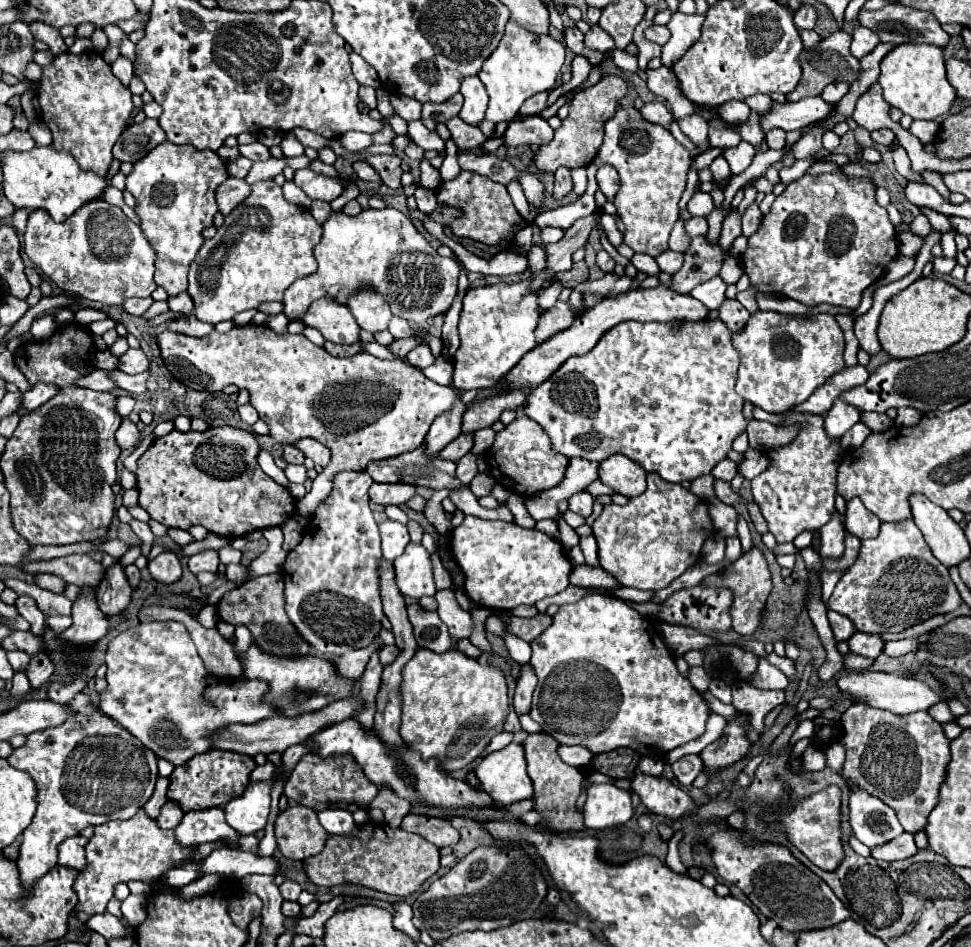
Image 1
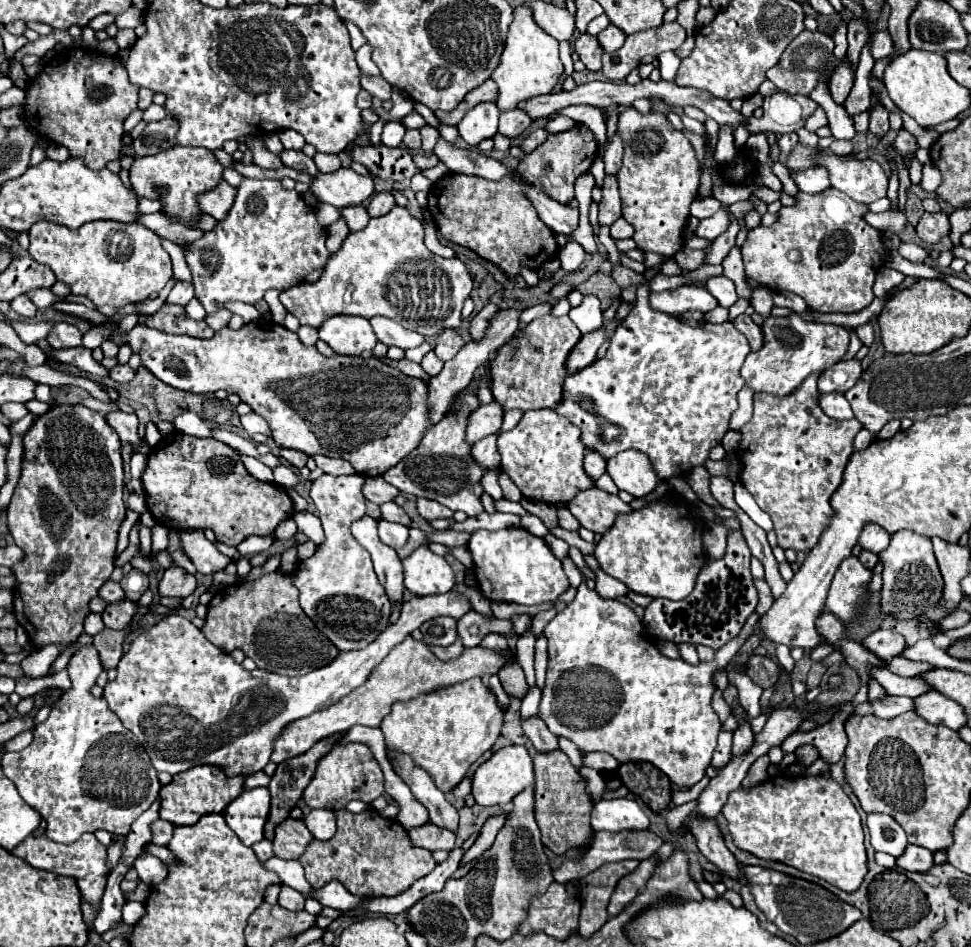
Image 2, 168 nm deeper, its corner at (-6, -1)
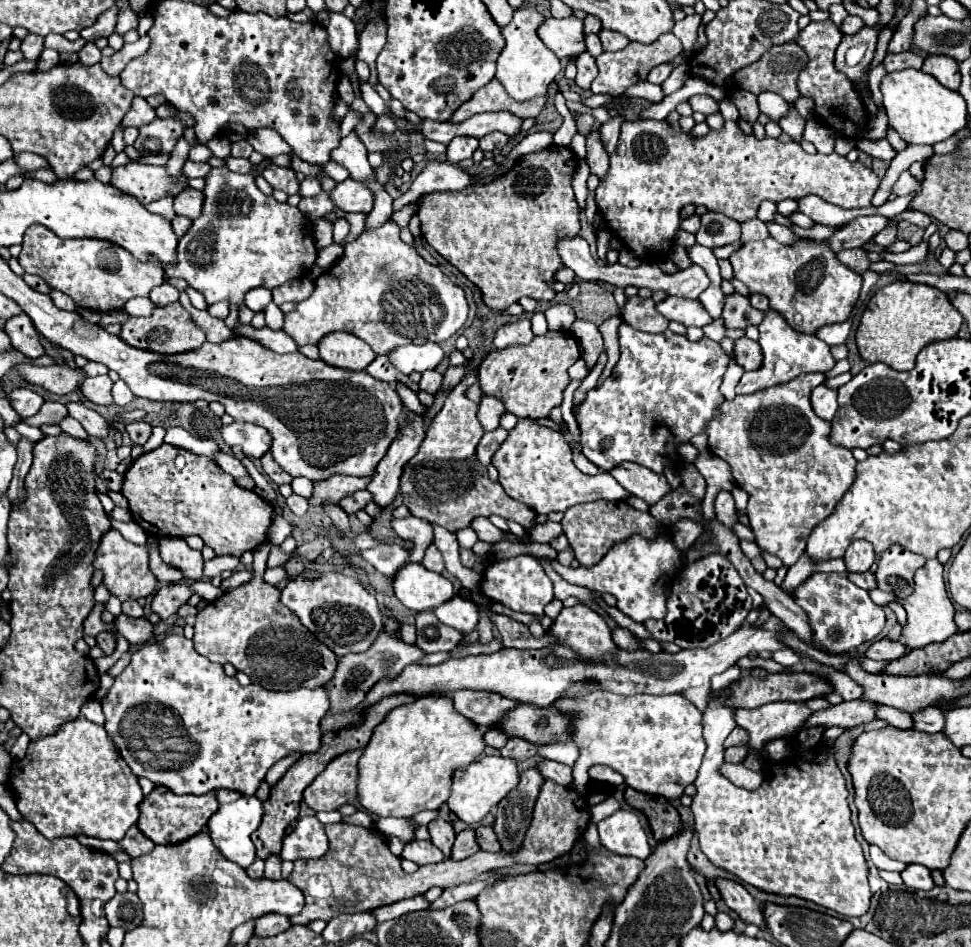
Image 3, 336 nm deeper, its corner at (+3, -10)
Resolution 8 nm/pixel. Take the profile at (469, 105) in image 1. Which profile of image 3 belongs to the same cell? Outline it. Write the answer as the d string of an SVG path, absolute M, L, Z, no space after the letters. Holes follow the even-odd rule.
M457 136L449 146L447 146L447 160L457 164L465 158L471 158L473 152L477 150L477 144L479 140L473 140L473 138L465 138L465 136Z

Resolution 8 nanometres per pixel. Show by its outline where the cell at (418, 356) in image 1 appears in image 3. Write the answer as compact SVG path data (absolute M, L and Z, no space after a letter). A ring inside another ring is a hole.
M433 370L433 372L425 372L425 374L423 374L423 378L421 378L421 382L419 382L419 388L421 388L423 392L429 392L429 394L435 396L435 394L439 392L441 384L443 384L443 376L441 376L437 370Z

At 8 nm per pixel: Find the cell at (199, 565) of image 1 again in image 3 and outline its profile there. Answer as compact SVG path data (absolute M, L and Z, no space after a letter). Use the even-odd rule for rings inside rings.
M163 538L159 542L159 552L165 564L179 568L185 578L201 580L203 578L203 558L201 552L189 548L183 538Z

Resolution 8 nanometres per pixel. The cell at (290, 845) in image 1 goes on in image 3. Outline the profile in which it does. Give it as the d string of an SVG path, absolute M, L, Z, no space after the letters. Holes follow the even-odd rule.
M269 856L269 860L265 860L265 878L281 880L281 858L279 856Z

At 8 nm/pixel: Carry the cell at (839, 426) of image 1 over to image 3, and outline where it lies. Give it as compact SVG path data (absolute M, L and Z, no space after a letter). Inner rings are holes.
M825 382L819 384L817 388L813 388L811 392L811 404L817 416L821 416L823 420L833 420L833 416L839 410L837 404L837 390L829 388Z

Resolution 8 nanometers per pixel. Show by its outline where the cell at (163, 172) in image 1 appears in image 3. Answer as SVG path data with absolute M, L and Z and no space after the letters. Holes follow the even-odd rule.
M127 162L125 166L113 168L111 186L127 192L129 196L135 196L141 204L147 206L149 202L163 198L167 192L171 192L173 196L181 192L187 186L187 178L181 176L179 182L173 182L165 166Z

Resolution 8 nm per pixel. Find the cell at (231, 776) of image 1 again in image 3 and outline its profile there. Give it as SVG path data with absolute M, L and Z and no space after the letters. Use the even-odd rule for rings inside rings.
M155 786L153 792L147 794L139 804L141 816L137 820L137 828L155 844L179 844L201 832L207 826L209 818L217 812L217 806L219 804L215 792L203 796L175 796L165 786Z

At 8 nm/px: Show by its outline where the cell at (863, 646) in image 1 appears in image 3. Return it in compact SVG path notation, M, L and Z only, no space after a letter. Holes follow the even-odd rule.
M877 640L871 644L871 648L865 652L867 658L871 660L897 660L905 654L905 648L901 648L901 642L897 640Z

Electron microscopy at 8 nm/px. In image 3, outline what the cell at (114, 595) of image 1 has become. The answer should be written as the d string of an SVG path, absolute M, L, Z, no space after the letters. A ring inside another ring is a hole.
M101 632L95 640L97 640L97 646L105 652L105 656L113 654L113 650L115 650L115 634L111 634L111 632Z

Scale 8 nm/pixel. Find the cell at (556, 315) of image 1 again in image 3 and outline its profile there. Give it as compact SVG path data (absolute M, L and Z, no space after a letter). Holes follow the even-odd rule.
M547 332L545 336L535 336L527 346L489 352L479 368L479 384L485 394L499 398L507 406L507 412L517 418L547 418L555 406L561 406L563 392L569 384L567 370L579 358L581 350L575 336Z

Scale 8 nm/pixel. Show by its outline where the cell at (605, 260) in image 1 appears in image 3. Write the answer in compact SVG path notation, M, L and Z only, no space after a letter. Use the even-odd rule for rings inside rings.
M639 296L627 298L625 308L623 308L623 320L643 332L665 332L669 326L669 320L665 320L665 316L661 316L655 308L655 302L651 298L643 300Z

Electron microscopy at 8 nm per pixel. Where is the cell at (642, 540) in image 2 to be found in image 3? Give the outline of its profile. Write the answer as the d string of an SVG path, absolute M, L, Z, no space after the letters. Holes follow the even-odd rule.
M669 534L659 536L657 540L643 540L641 536L633 536L623 544L615 544L609 554L595 564L593 568L569 568L561 566L557 560L549 562L569 584L585 586L595 592L609 592L617 598L617 608L629 616L631 620L643 624L645 620L661 620L667 612L665 608L665 584L671 582L683 568L683 558L677 548L673 548L673 542L669 540Z

